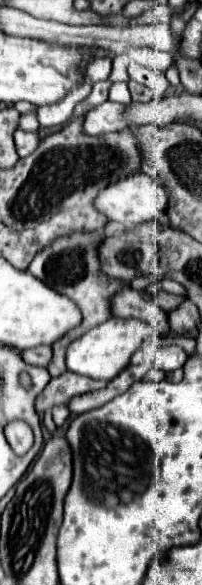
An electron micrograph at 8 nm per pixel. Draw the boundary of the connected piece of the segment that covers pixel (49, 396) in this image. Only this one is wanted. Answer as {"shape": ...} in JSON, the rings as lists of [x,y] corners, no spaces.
{"shape":[[[64,372],[60,378],[52,378],[48,386],[42,390],[42,394],[36,398],[36,412],[42,414],[54,404],[68,404],[68,398],[76,394],[86,394],[92,390],[100,390],[104,386],[106,386],[104,380],[94,380],[88,376]]]}

